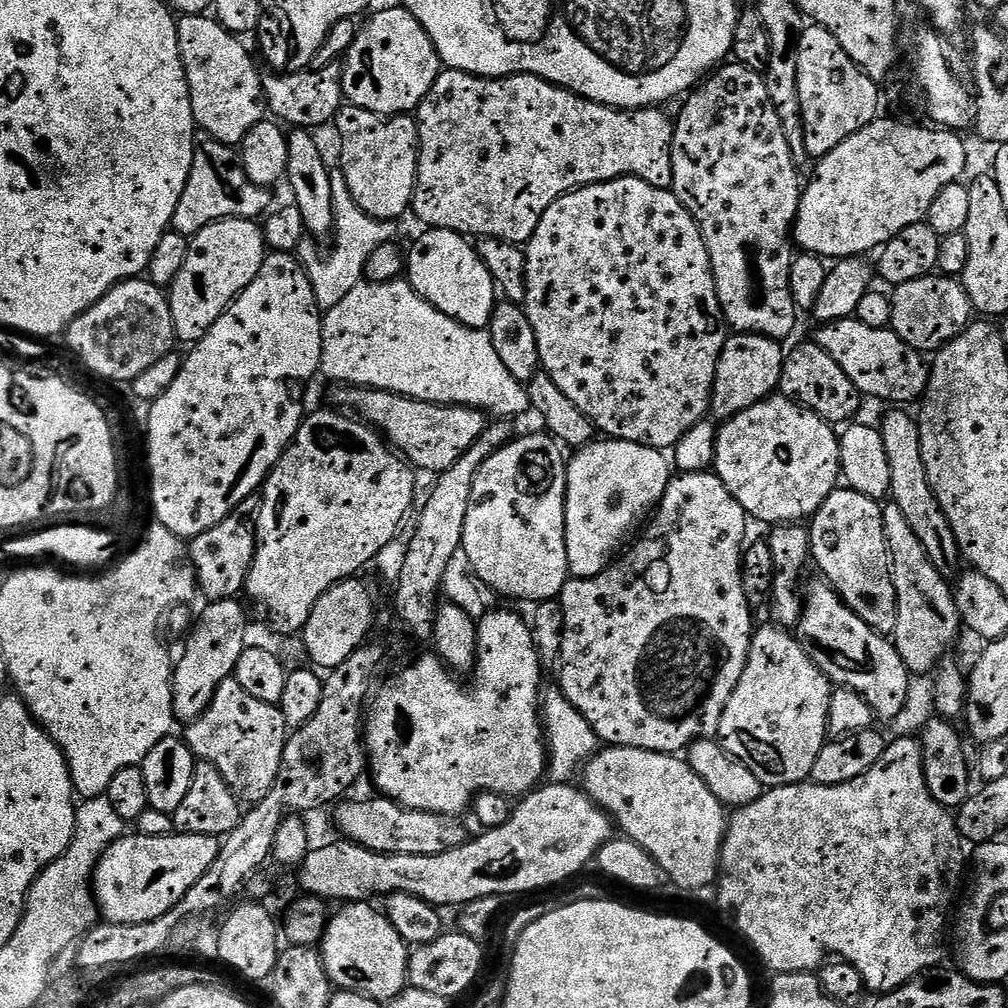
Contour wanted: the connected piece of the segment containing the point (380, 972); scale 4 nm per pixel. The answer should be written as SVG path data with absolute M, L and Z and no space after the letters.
M348 902L343 906L337 907L340 908L331 913L328 928L324 932L324 939L322 941L322 955L324 957L324 965L326 966L326 970L328 971L328 980L331 983L336 983L335 986L337 989L343 990L345 992L357 992L358 994L362 994L366 998L370 998L371 1000L379 1000L381 1002L387 1002L394 999L396 996L402 994L405 988L409 987L408 982L408 957L410 955L409 945L405 943L405 940L401 938L398 932L395 930L394 926L388 920L388 917L385 915L383 911L378 907L371 908L373 905L368 902Z

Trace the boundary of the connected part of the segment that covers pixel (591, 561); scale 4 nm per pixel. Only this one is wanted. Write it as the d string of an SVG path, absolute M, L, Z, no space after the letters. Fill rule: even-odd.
M615 438L593 439L591 444L571 453L564 529L568 570L573 577L602 574L617 555L616 547L631 534L632 527L664 499L666 486L674 475L669 457L667 460L664 456L667 455L659 448Z

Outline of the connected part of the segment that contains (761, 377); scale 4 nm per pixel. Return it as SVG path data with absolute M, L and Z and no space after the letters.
M742 332L729 335L727 342L724 343L722 354L718 358L718 370L716 371L714 390L712 391L710 412L713 417L717 416L717 421L728 420L742 410L768 399L781 387L780 376L784 372L786 352L785 349L780 348L783 348L781 341L774 340L770 336L761 336L759 332Z

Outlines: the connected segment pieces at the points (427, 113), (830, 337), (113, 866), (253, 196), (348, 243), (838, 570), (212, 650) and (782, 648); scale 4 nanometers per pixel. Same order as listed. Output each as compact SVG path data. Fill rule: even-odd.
M455 70L441 71L436 77L432 88L420 99L419 108L415 109L414 119L416 131L420 133L418 155L416 158L416 189L412 195L411 211L416 211L418 219L424 226L433 228L449 228L452 232L467 234L472 238L491 238L506 244L527 245L528 239L538 230L538 222L548 207L564 195L566 186L583 186L593 178L615 178L618 176L637 176L651 184L668 186L672 183L672 130L673 121L656 106L645 106L625 110L614 108L606 104L597 104L596 101L577 96L575 92L568 91L558 84L552 84L540 76L517 74L515 76L502 76L489 78L487 76L474 76L470 72L457 72Z
M855 318L824 322L819 327L814 343L846 370L865 397L893 400L896 406L908 406L911 400L919 401L923 397L928 388L929 361L924 361L925 353L921 349L912 348L891 327L875 328Z
M121 836L96 867L94 895L99 915L110 924L145 924L162 918L210 870L220 846L221 841L215 836Z
M207 134L201 135L196 141L186 190L182 190L178 210L174 210L172 228L191 238L215 220L228 220L232 216L263 217L273 203L270 193L267 187L260 187L247 177L241 157L233 145L223 144Z
M339 168L331 172L331 194L334 202L334 224L332 239L334 244L325 256L318 251L313 239L305 238L297 248L296 254L304 269L306 269L311 286L314 290L316 302L321 311L328 311L338 305L354 286L360 284L365 277L366 264L378 247L391 243L396 237L395 221L380 220L370 216L355 202L349 186L346 185L346 178Z
M837 486L810 520L811 559L824 571L823 579L835 588L845 604L877 630L895 625L898 598L892 581L884 508L855 488Z
M215 600L206 604L201 616L197 617L192 633L187 637L186 650L173 671L172 697L175 702L175 714L179 723L188 724L203 714L209 708L210 702L217 692L217 687L222 681L229 679L236 671L238 660L244 653L248 641L246 632L248 630L248 618L240 600Z
M780 626L771 627L755 629L746 670L730 702L726 702L718 736L730 756L743 758L755 766L769 781L772 779L773 785L798 784L811 777L814 762L818 762L818 754L829 739L828 715L834 684L824 677L823 670L808 657L809 649L799 639L796 641L791 631Z

